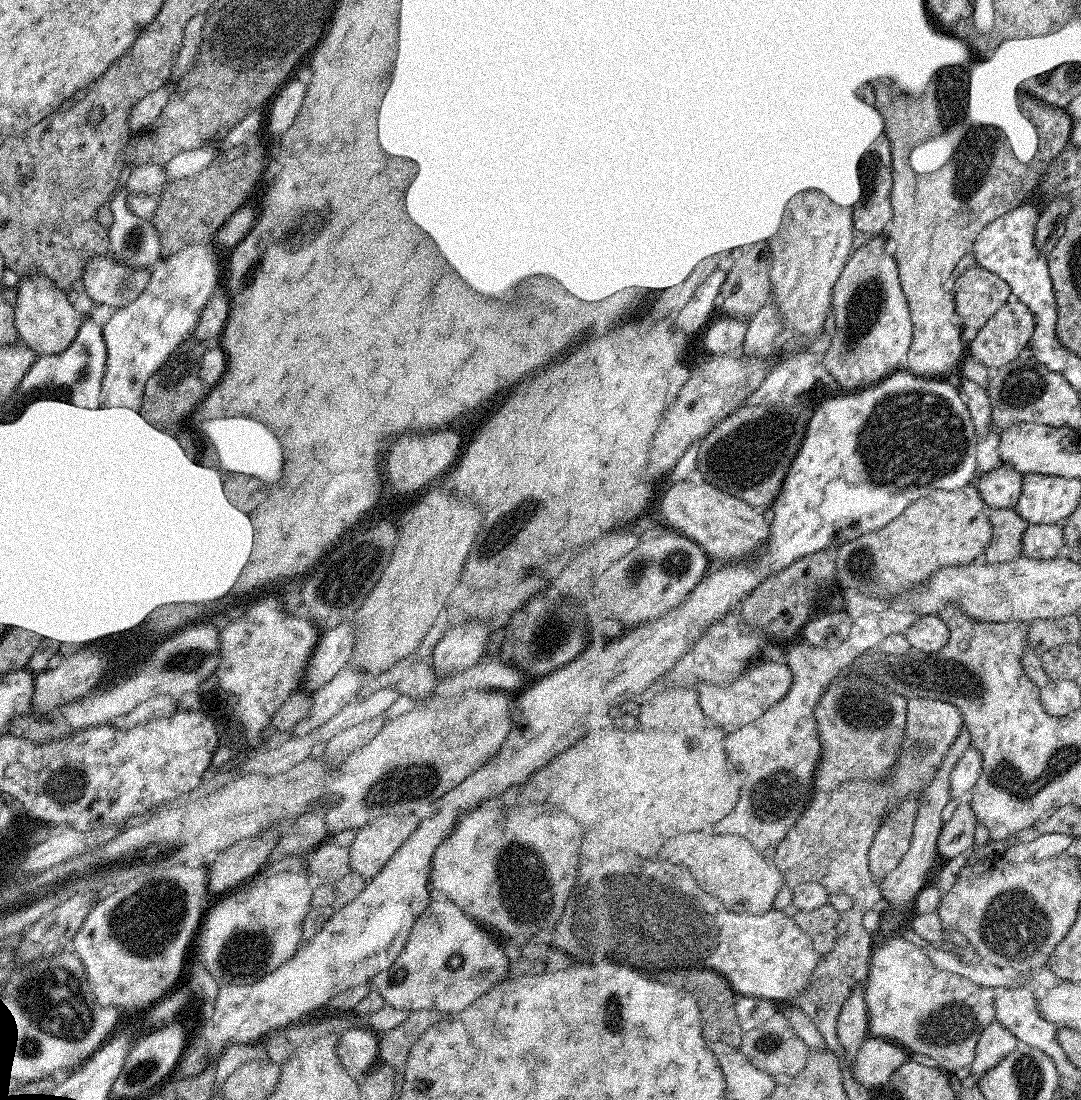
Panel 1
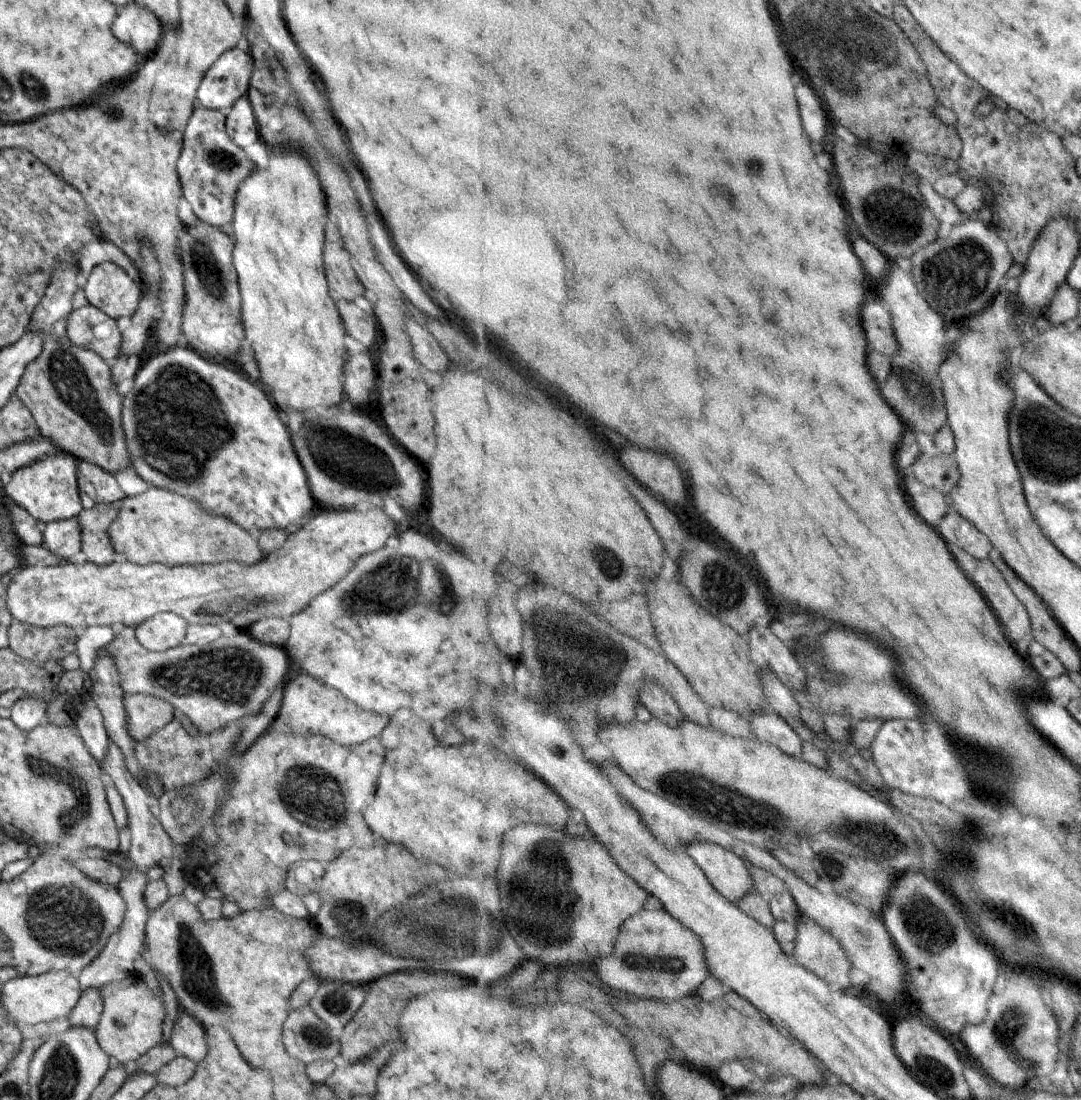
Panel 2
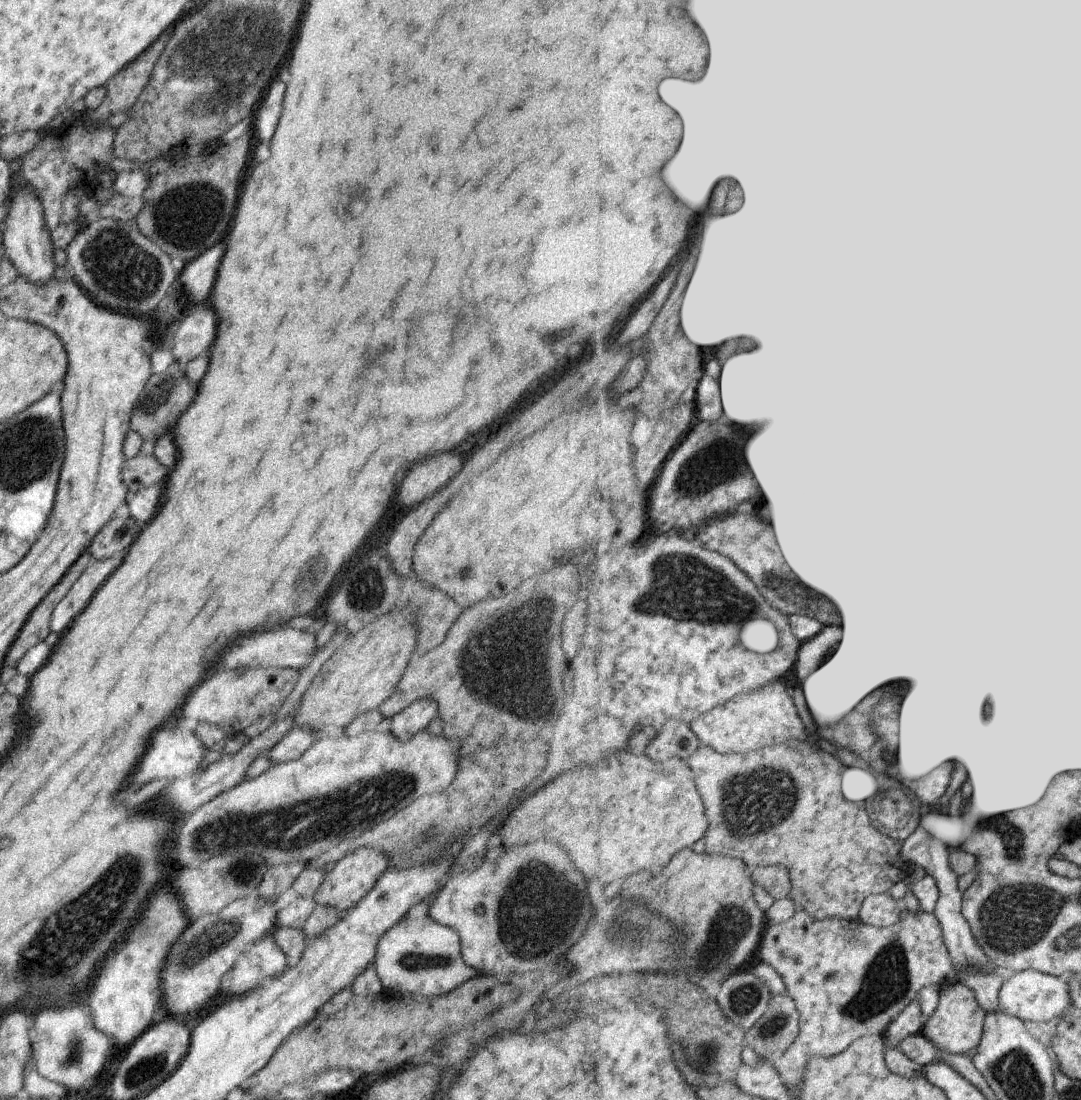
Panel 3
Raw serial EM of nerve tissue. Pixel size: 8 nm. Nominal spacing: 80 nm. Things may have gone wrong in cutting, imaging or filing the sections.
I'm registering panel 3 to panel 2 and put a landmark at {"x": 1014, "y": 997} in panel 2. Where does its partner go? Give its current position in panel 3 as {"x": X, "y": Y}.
{"x": 66, "y": 997}

